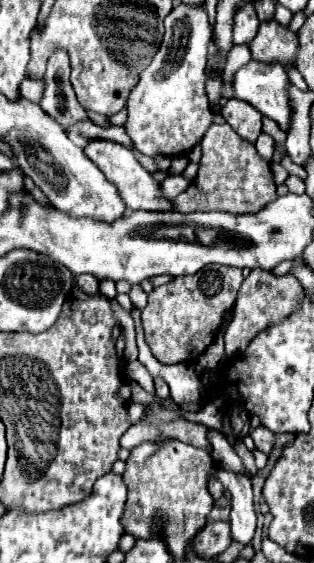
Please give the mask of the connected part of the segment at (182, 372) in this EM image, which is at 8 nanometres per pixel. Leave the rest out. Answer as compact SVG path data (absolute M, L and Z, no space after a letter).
M134 310L132 318L136 322L136 342L138 342L138 350L140 350L138 360L146 366L150 376L160 376L160 378L164 378L168 382L170 396L182 410L198 410L200 406L204 406L204 386L202 386L200 378L196 376L194 366L186 364L186 362L172 364L172 366L160 364L152 356L148 344L144 342L140 310Z

